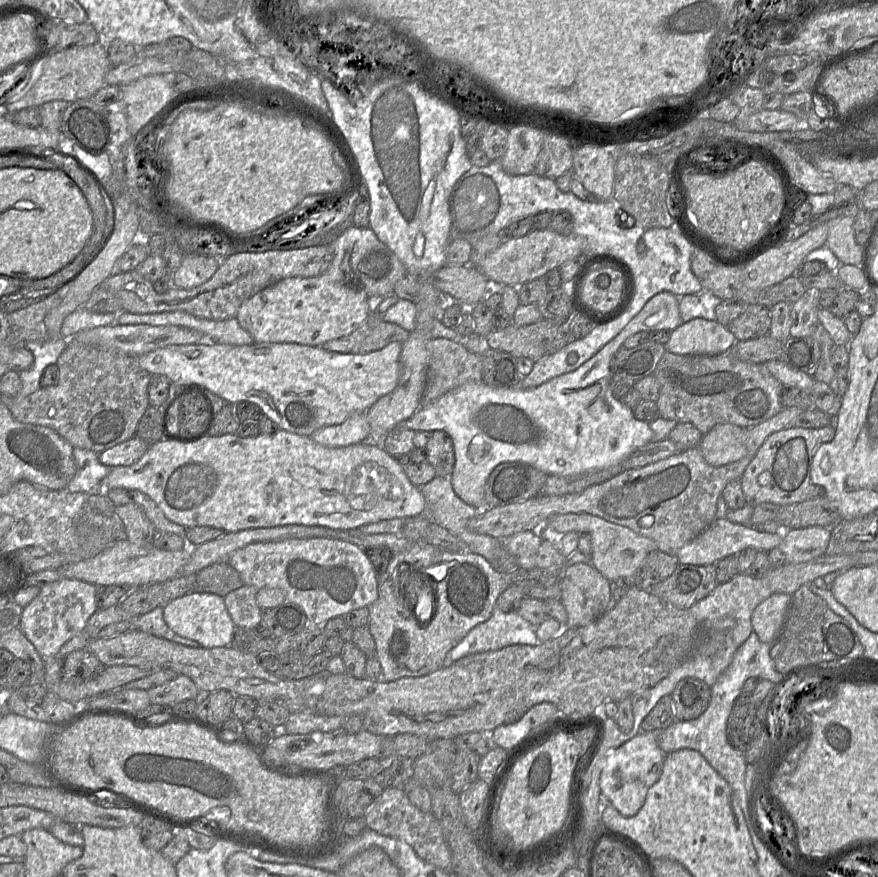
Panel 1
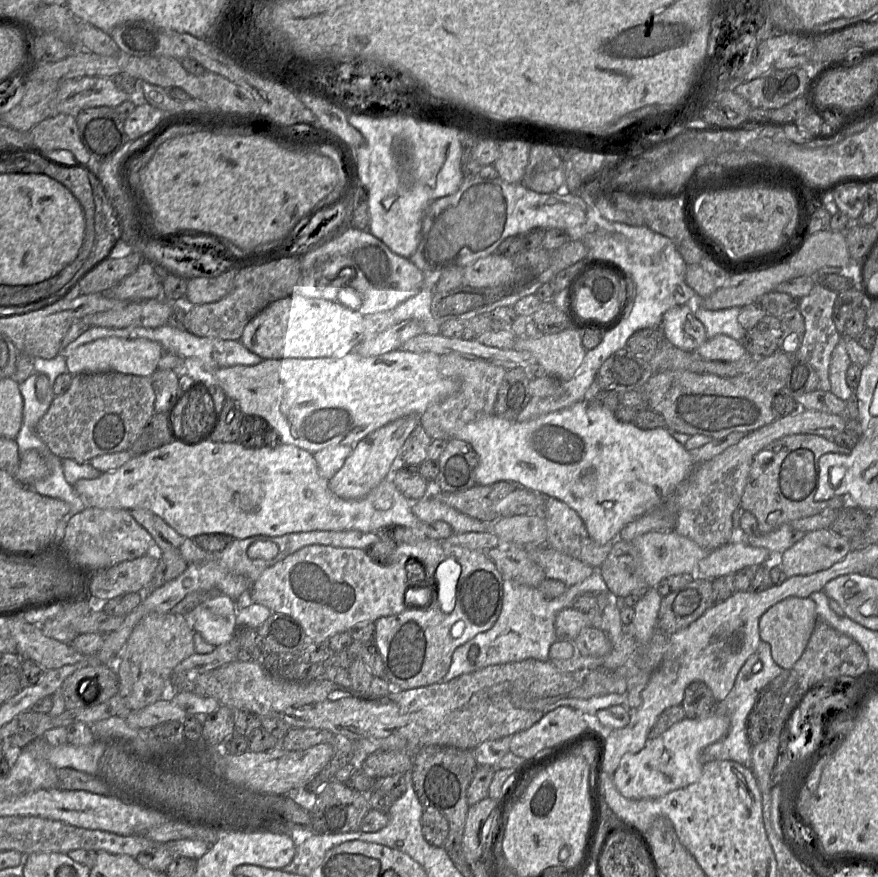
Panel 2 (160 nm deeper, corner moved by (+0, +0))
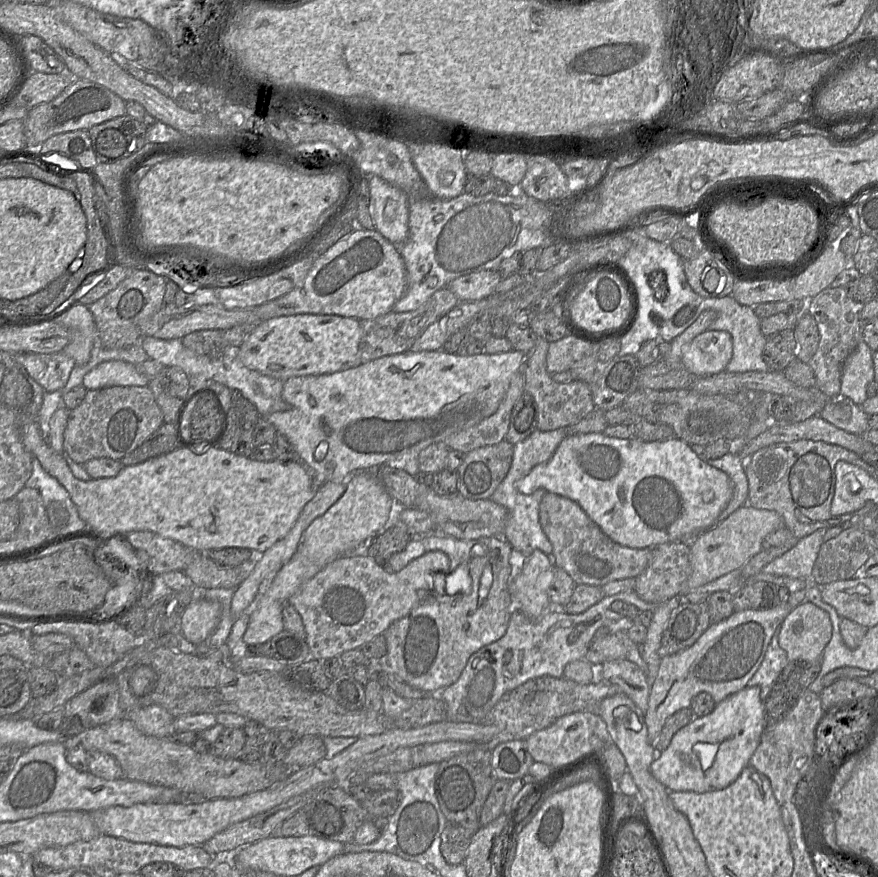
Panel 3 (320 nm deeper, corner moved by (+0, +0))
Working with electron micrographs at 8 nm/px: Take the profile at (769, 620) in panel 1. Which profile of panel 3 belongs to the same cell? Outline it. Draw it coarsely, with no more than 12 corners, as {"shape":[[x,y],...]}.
{"shape":[[804,602],[777,633],[789,662],[816,663],[829,614]]}

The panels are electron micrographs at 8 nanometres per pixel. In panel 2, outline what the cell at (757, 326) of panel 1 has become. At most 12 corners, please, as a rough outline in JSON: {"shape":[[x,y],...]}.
{"shape":[[767,314],[742,344],[763,359],[779,350],[780,319]]}

